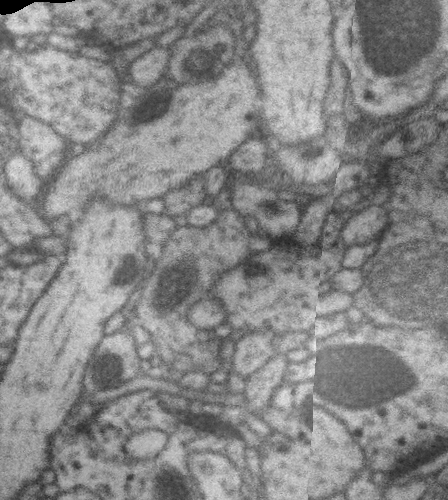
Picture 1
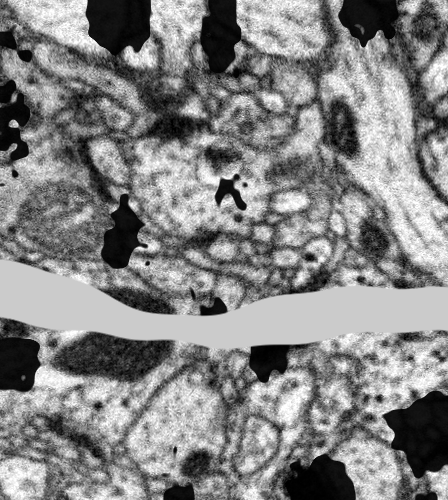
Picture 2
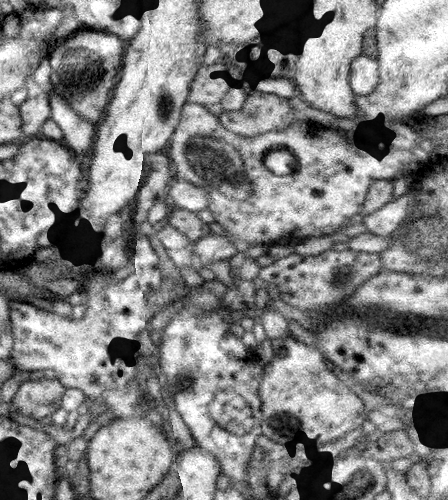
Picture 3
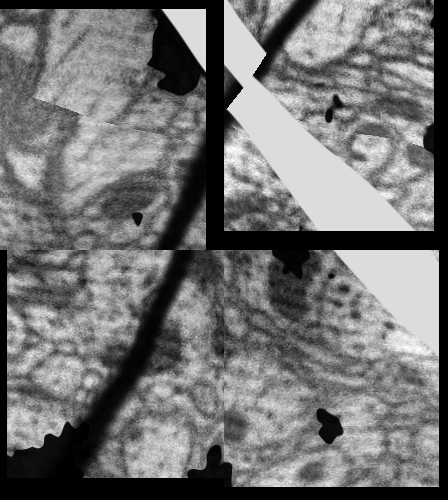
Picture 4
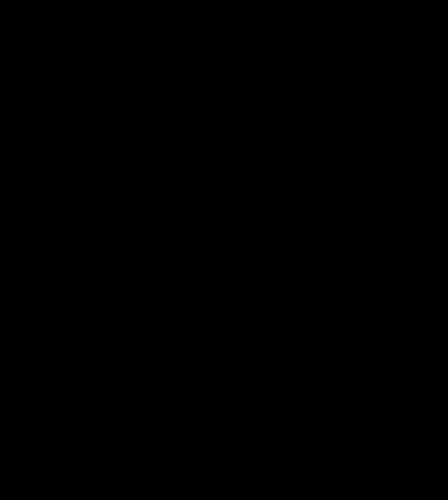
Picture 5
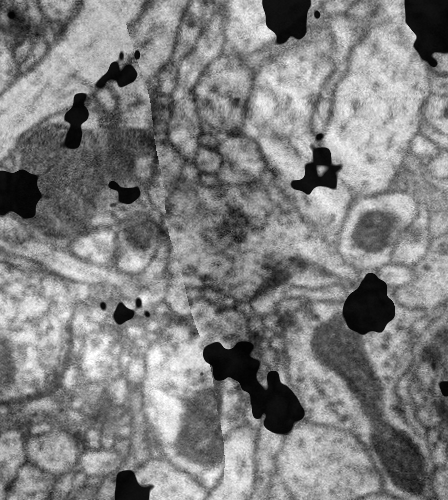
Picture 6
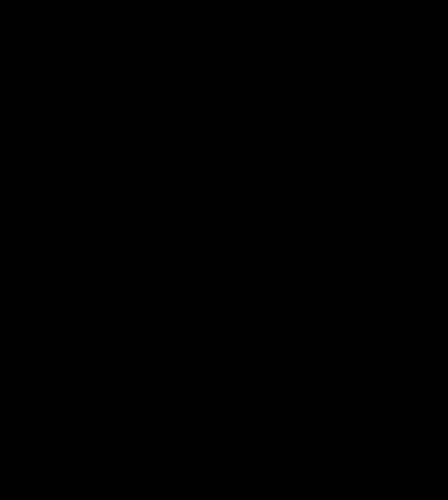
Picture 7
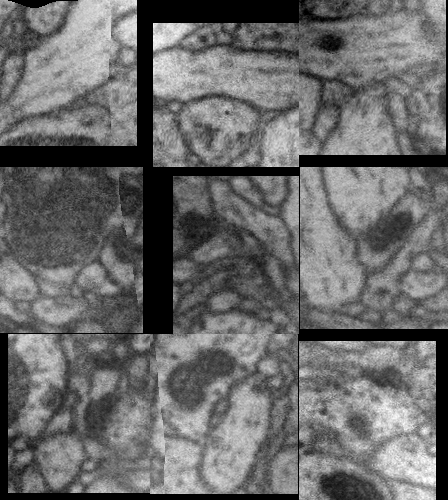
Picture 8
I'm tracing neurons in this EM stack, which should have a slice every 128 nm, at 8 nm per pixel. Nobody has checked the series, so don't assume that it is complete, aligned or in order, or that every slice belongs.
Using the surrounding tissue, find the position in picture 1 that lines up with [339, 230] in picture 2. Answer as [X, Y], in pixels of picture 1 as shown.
[144, 349]

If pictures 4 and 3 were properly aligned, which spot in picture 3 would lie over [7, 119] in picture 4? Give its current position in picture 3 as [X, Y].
[59, 106]

